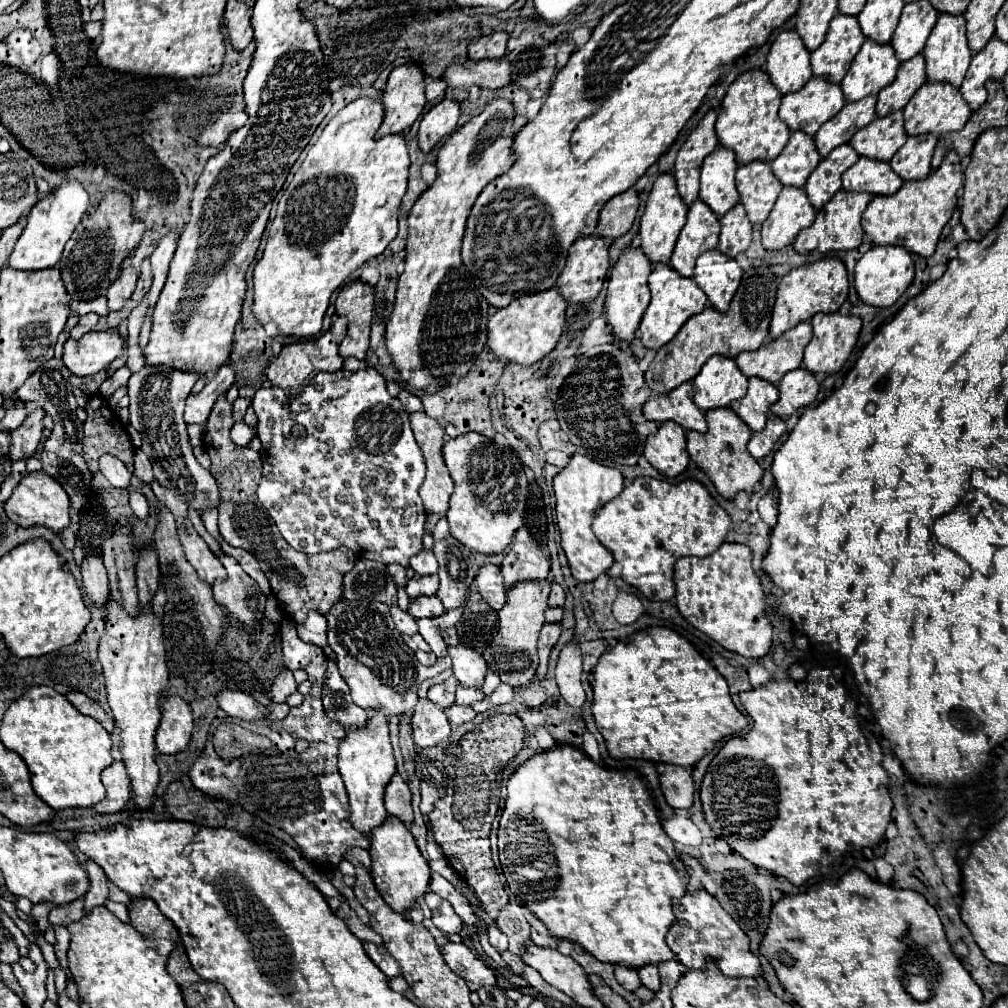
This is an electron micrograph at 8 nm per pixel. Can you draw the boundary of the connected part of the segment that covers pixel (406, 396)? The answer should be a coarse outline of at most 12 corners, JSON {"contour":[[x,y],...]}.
{"contour":[[402,390],[398,400],[408,414],[424,412],[420,398]]}

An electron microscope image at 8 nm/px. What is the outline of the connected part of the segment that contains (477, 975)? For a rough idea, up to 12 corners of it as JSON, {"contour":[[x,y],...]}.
{"contour":[[466,944],[442,948],[448,968],[464,980],[494,986],[494,972]]}

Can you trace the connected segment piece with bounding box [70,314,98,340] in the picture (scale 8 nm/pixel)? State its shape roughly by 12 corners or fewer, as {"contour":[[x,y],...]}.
{"contour":[[86,314],[70,330],[74,340],[94,330],[98,314]]}

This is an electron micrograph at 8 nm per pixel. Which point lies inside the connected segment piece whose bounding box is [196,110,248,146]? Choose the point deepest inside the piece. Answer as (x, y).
(216, 134)

